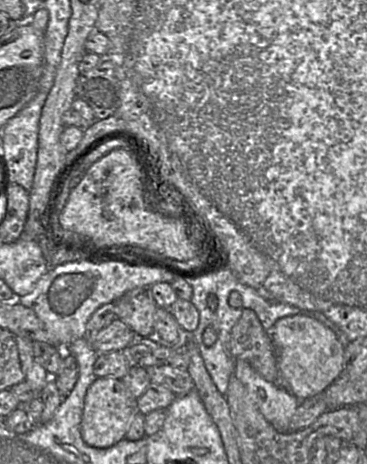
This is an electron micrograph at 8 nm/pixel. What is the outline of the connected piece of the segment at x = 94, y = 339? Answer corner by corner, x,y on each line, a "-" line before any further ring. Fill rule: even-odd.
119,318
96,333
87,333
92,348
103,354
111,351
123,351
136,339
136,334

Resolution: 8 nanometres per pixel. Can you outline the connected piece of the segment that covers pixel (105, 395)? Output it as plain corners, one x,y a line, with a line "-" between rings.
97,378
87,390
81,421
83,441
94,448
109,448
125,439
125,434
136,409
136,398
122,379

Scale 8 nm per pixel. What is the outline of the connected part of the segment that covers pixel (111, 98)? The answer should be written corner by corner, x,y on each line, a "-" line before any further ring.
101,55
96,67
80,73
75,94
86,101
97,120
115,113
120,103
120,80
116,65
107,55

